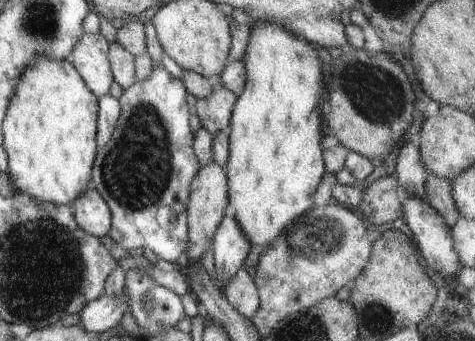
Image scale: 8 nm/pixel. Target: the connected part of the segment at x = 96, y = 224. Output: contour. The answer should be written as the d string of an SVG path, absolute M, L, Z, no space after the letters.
M88 187L73 203L74 219L90 235L101 238L107 235L112 216L106 200L92 187Z

